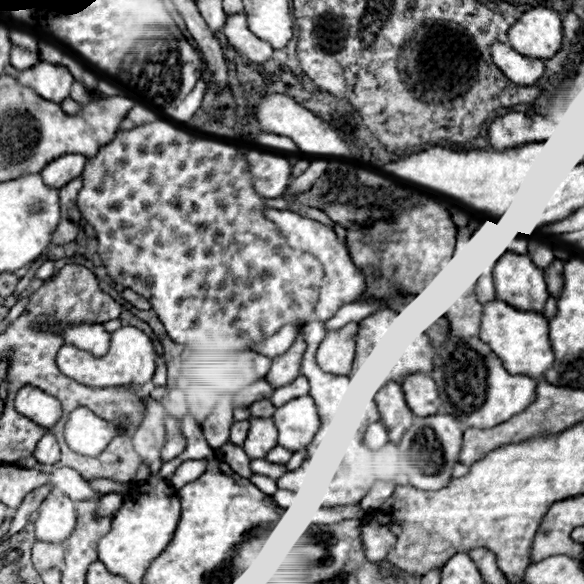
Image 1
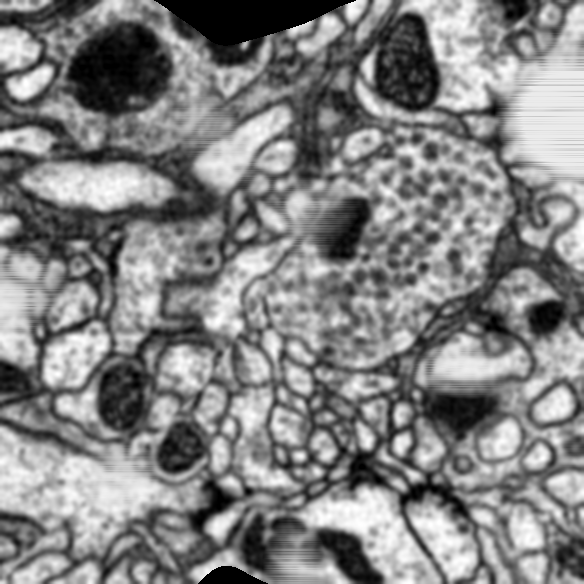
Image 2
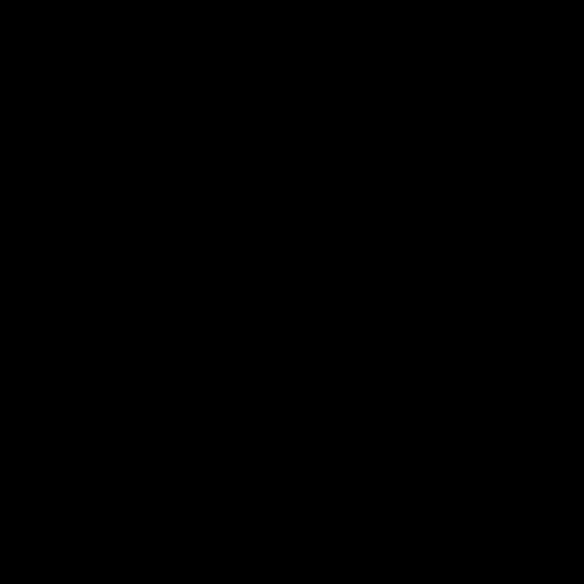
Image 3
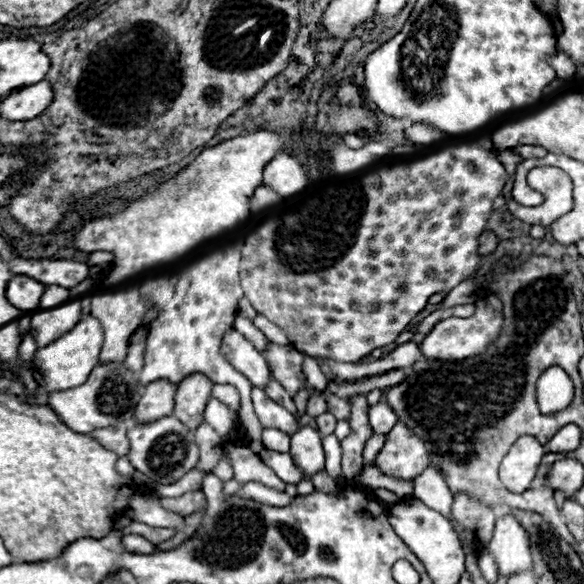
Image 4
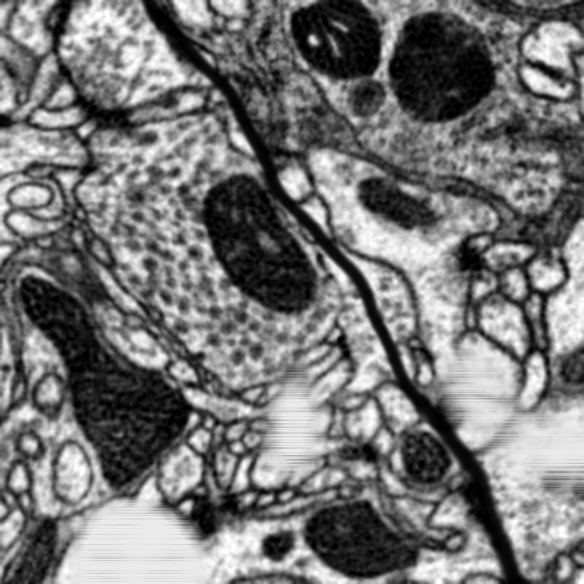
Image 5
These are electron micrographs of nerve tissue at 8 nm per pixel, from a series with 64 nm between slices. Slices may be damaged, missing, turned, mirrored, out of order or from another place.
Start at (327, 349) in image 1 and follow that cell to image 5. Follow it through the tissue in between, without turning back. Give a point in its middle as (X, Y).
(334, 379)

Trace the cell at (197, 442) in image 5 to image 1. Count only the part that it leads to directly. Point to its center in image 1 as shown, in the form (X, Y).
(174, 402)

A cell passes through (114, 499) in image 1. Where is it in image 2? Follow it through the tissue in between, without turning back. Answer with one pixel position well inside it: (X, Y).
(482, 517)

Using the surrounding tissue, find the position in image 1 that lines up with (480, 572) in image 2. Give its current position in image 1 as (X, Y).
(101, 569)

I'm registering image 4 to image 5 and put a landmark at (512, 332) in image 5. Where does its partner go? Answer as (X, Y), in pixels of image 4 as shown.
(47, 328)

